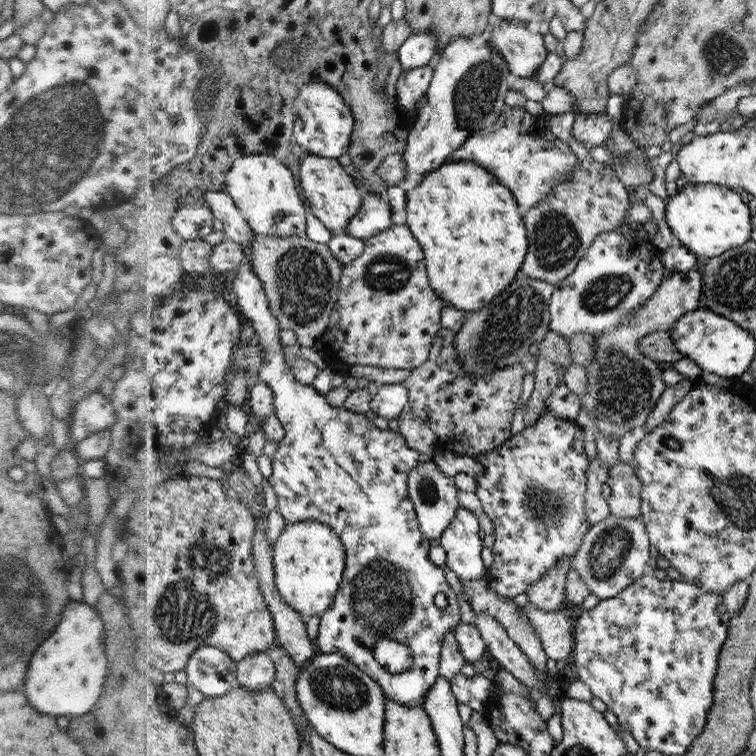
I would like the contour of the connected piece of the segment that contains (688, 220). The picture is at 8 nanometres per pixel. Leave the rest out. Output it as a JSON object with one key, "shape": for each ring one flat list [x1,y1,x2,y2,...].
{"shape":[[686,183,674,196,669,196,665,208,666,222,684,248,698,260,706,260,726,251,742,248,751,240,752,216,742,196,729,187,716,184]]}

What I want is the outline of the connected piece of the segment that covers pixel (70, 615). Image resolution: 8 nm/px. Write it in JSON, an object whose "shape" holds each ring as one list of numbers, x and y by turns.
{"shape":[[72,600,63,611,62,621,48,637,38,646,28,664,26,696,30,704,38,712,52,716,87,714,104,692,108,659,101,617,94,606]]}

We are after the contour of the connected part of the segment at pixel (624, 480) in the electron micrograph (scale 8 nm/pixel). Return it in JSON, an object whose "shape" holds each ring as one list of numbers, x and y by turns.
{"shape":[[619,461,616,468,609,471,609,480,607,484,611,488,611,496,607,500,607,505,610,509,610,514,620,518,638,518,641,516,641,482,634,472,633,461]]}

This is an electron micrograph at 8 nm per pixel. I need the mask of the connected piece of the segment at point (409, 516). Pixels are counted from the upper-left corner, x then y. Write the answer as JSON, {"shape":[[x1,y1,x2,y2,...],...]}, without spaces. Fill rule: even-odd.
{"shape":[[247,255,246,262,239,269,240,271,236,279,234,279,233,290,237,293,237,302,240,306,240,312,246,319,253,323,253,327,257,331,256,336,260,338,260,347,262,348,262,354,264,354,262,355,262,360,266,362,266,365,262,368,260,381,267,383,270,387,272,387,272,389,274,389,276,413,278,418,282,419,282,422,287,430,287,435,284,437,284,441,280,442,279,449,274,456,273,475,268,479,277,493,279,510,284,516,287,525,304,521,320,521,333,526,334,529,342,535,342,541,345,542,346,549,348,549,349,557,345,578,343,579,343,584,338,597,336,597,335,604,322,617,319,636,316,641,318,643,318,649,320,652,326,654,344,654,348,659,350,659,350,661,356,663,358,666,361,666,362,670,368,672,371,677,377,679,377,681,381,683,382,687,384,687,387,696,392,698,394,702,400,702,402,706,424,705,425,697,428,696,429,690,436,681,440,680,441,650,445,634,450,632,450,629,455,629,461,624,461,614,460,606,457,602,455,593,445,579,444,570,442,570,443,566,436,565,430,557,428,557,432,544,420,528,420,523,417,521,416,507,413,505,413,501,409,497,409,474,410,471,416,468,418,460,421,457,420,452,418,450,414,450,413,447,410,447,409,444,406,443,405,436,400,434,398,430,382,430,378,428,372,420,368,420,366,414,364,413,355,413,352,415,356,418,356,424,352,424,352,434,350,434,350,432,346,432,346,430,350,430,350,428,348,428,348,424,344,422,342,414,347,412,347,409,345,407,335,407,329,402,327,395,318,392,316,388,310,385,300,382,293,370,293,365,291,364,290,366,290,362,288,362,288,354,286,354,286,350,284,350,282,336,280,336,280,332,282,332,280,321,276,318,274,311,270,306,270,295,266,292,265,282,262,281,262,278,258,275,258,271,254,269,254,263,252,262,252,257,250,257,250,255],[438,593,446,595,446,598,448,599,448,606,446,606,446,608,438,608,438,606,436,606,435,596],[379,636,386,636,387,638,398,640,401,644,408,646,412,651,413,656,412,667,410,667,410,669,408,669,405,673,392,674,385,666,382,666,382,664,378,662,378,659,376,659,375,652,375,642,377,642,377,638,379,638]]}

